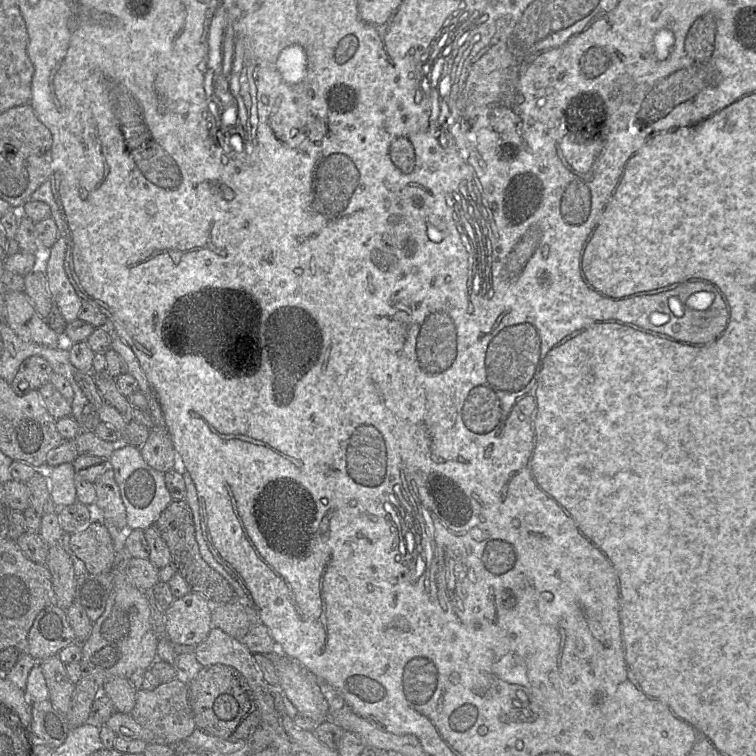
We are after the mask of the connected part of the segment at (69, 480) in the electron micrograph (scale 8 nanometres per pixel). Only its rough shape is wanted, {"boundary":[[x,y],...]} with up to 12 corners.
{"boundary":[[72,463],[46,469],[57,508],[77,501]]}

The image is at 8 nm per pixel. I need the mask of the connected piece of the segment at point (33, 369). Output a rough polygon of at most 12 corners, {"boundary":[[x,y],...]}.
{"boundary":[[30,356],[10,385],[25,395],[50,382],[47,360]]}

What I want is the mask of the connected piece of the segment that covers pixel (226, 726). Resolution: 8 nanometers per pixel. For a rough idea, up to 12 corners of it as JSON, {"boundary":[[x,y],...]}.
{"boundary":[[223,664],[188,683],[196,728],[247,741],[260,708],[244,676]]}

